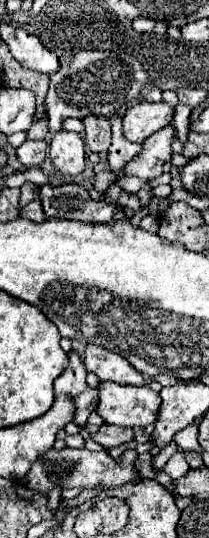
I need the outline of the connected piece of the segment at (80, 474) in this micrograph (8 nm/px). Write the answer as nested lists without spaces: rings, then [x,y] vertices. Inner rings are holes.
[[[64,447],[62,451],[50,449],[42,457],[34,461],[30,471],[26,473],[26,487],[36,489],[40,493],[46,493],[54,487],[70,489],[70,487],[80,487],[80,489],[118,489],[124,487],[126,483],[132,481],[142,481],[140,471],[136,469],[138,453],[128,449],[120,455],[120,459],[114,459],[110,451],[88,451],[88,449],[70,449]]]

